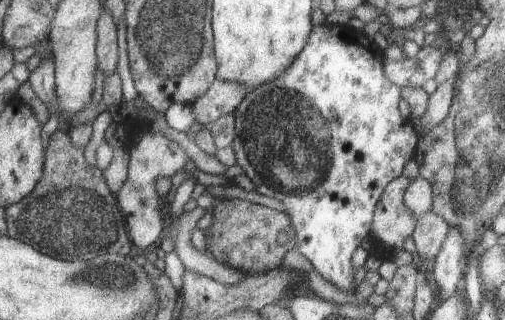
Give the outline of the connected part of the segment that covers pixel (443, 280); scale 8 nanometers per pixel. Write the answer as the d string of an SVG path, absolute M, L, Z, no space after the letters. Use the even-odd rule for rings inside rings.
M450 226L441 251L435 257L433 277L439 287L439 301L447 301L461 286L465 268L465 239L459 227Z

